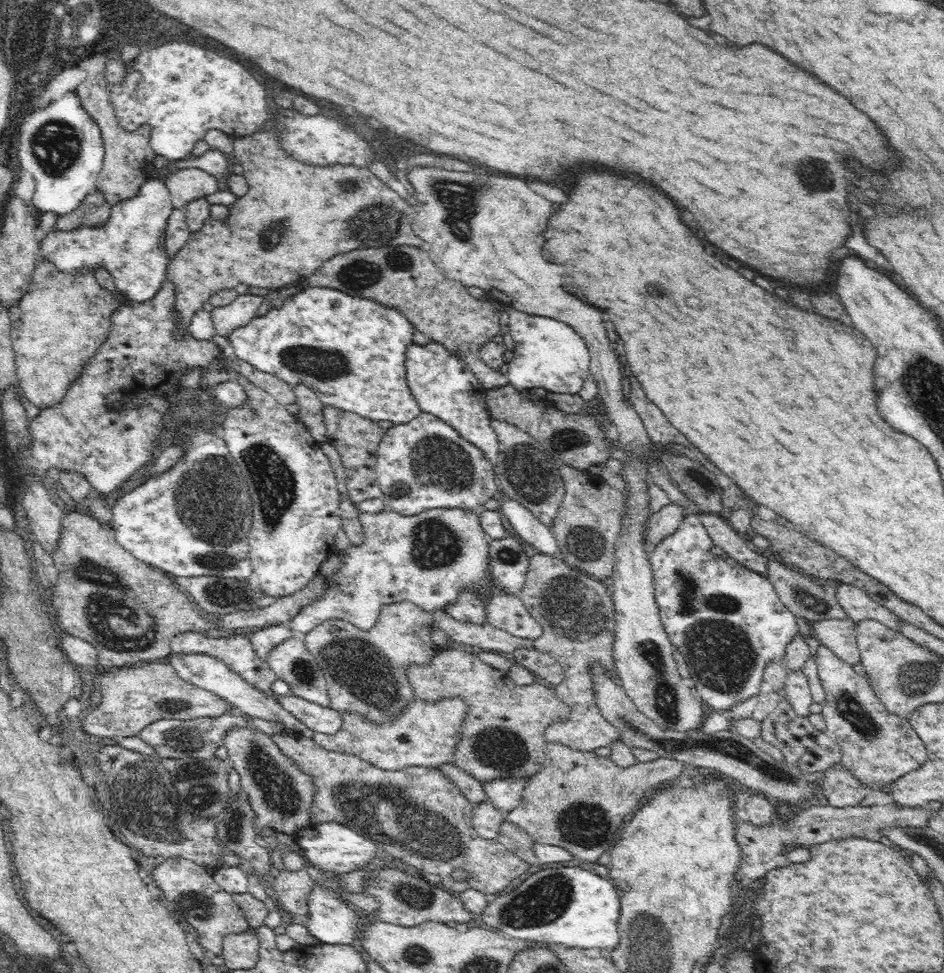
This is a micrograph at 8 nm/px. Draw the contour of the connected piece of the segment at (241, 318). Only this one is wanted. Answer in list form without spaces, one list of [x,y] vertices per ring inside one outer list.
[[[247,293],[239,295],[232,304],[228,304],[224,308],[216,308],[210,313],[216,332],[228,337],[232,329],[248,324],[256,317],[256,312],[260,310],[260,306],[265,301],[265,296]]]

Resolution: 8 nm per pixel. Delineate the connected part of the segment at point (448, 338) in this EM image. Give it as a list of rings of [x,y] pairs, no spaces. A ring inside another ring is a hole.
[[[390,246],[390,247],[364,247],[364,250],[354,250],[354,252],[346,252],[342,256],[336,256],[332,260],[328,260],[326,264],[322,264],[322,268],[314,274],[300,280],[302,286],[332,286],[334,290],[344,290],[346,294],[357,295],[358,298],[368,298],[381,303],[382,306],[396,307],[406,318],[413,323],[426,337],[432,341],[443,344],[452,352],[460,351],[461,356],[468,368],[474,371],[475,377],[482,384],[483,390],[500,388],[507,383],[506,377],[498,370],[490,368],[480,357],[480,348],[486,342],[494,342],[496,336],[503,336],[507,331],[500,325],[498,313],[495,308],[488,310],[488,316],[484,320],[488,320],[488,330],[478,330],[478,324],[482,322],[482,310],[484,304],[480,304],[478,300],[474,300],[466,285],[460,281],[452,280],[446,277],[443,272],[435,265],[428,251],[415,246]]]

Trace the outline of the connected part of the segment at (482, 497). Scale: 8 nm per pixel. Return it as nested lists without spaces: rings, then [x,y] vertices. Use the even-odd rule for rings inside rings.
[[[425,413],[385,431],[375,456],[375,475],[387,510],[403,515],[420,514],[439,507],[460,507],[480,513],[486,501],[493,498],[498,490],[494,466],[485,458],[484,451],[462,438],[449,423]]]

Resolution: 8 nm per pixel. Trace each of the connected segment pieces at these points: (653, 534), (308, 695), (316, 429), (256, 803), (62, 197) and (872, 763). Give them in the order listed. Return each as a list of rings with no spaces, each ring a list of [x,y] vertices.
[[[670,504],[660,512],[650,515],[648,532],[645,533],[647,548],[653,549],[666,535],[671,535],[685,517],[680,507]]]
[[[291,637],[276,646],[267,661],[278,680],[286,682],[293,695],[331,708],[332,699],[320,663],[316,663],[305,648],[304,641]]]
[[[298,384],[294,385],[293,389],[297,398],[295,408],[298,410],[302,422],[319,443],[325,442],[327,440],[327,428],[323,415],[323,409],[325,408],[323,402],[307,386]]]
[[[234,727],[223,736],[223,746],[228,746],[232,767],[242,778],[242,790],[254,811],[253,828],[272,830],[282,834],[310,827],[312,808],[316,798],[316,783],[312,776],[298,769],[296,762],[284,757],[270,737],[254,727]]]
[[[67,92],[42,108],[34,108],[32,113],[27,114],[20,128],[18,164],[36,178],[34,204],[44,212],[56,210],[61,215],[68,214],[97,191],[97,178],[103,169],[105,155],[101,127],[79,104],[75,92]]]
[[[823,645],[815,656],[819,681],[825,691],[821,715],[826,721],[825,732],[842,752],[843,768],[851,772],[870,790],[886,790],[904,774],[922,767],[927,751],[909,719],[893,714],[882,703],[868,678],[852,670],[852,665]]]

